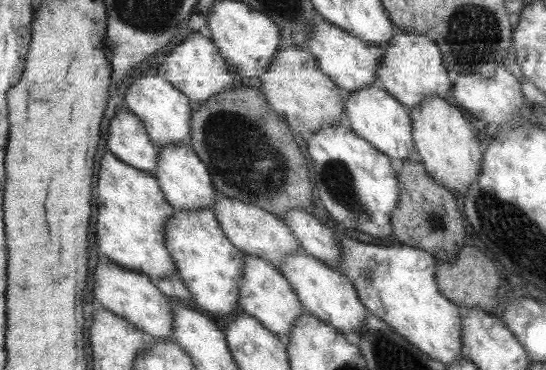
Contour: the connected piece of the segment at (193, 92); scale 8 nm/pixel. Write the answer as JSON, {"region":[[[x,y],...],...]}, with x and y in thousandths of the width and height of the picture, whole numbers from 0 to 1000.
{"region":[[[352,78],[337,114],[304,149],[293,176],[293,195],[300,208],[326,235],[326,243],[342,254],[359,286],[379,281],[388,262],[432,232],[434,216],[432,205],[425,205],[425,186],[388,105]]]}

